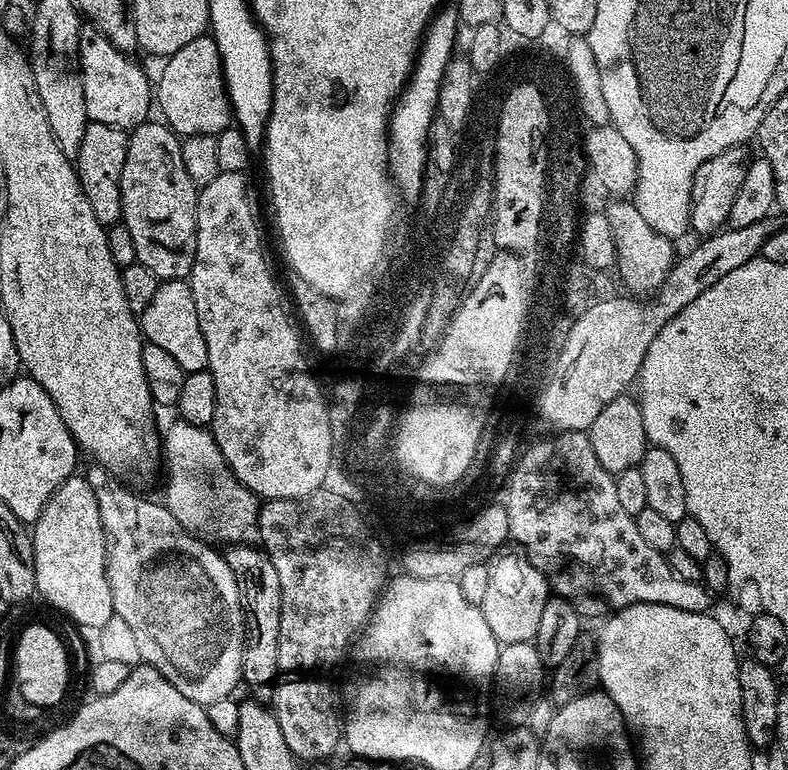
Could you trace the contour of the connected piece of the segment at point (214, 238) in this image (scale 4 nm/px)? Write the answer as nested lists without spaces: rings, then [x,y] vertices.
[[[220,172],[214,182],[203,185],[196,198],[196,257],[190,283],[194,294],[194,306],[198,309],[198,318],[202,326],[202,338],[206,338],[206,354],[208,367],[206,371],[214,378],[216,391],[216,416],[210,425],[210,431],[216,444],[222,450],[224,461],[228,468],[244,483],[257,498],[281,500],[282,498],[302,498],[311,492],[319,492],[325,487],[325,481],[332,472],[332,442],[333,428],[326,426],[324,421],[324,404],[319,404],[316,396],[316,383],[308,380],[308,372],[302,370],[300,351],[306,346],[300,340],[300,332],[296,329],[297,321],[290,311],[289,301],[280,301],[280,292],[276,292],[276,284],[272,284],[272,272],[268,272],[268,260],[265,260],[264,246],[266,245],[266,228],[260,225],[260,204],[248,185],[247,175],[240,172]]]

